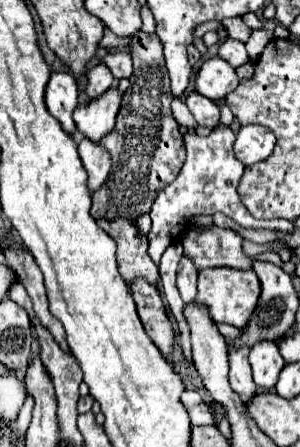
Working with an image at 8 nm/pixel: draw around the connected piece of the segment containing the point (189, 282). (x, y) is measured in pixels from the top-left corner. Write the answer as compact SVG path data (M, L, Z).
M182 256L180 264L178 264L178 292L184 300L184 304L190 304L194 302L196 298L196 276L198 276L198 270L194 268L192 260L188 256Z

